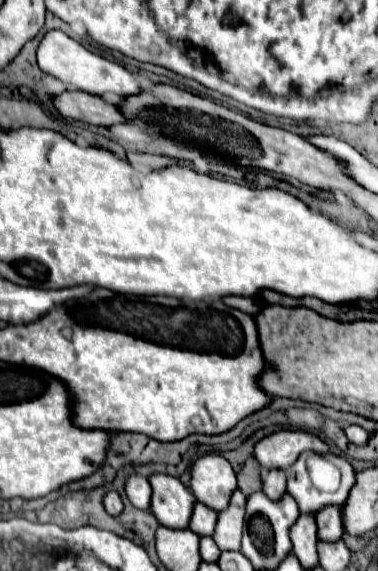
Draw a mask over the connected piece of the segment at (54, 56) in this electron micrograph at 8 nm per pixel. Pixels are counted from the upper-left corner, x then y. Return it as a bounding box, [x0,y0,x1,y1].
[37,31,143,99]

